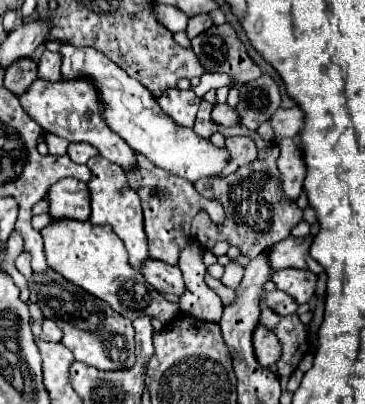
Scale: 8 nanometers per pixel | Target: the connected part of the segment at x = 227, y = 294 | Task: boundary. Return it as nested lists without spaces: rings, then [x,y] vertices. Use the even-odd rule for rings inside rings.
[[[209,273],[205,275],[205,283],[221,297],[221,301],[223,301],[223,305],[229,305],[233,299],[235,299],[235,291],[233,289],[227,289],[225,285],[221,285],[219,283],[219,279],[213,279]]]

